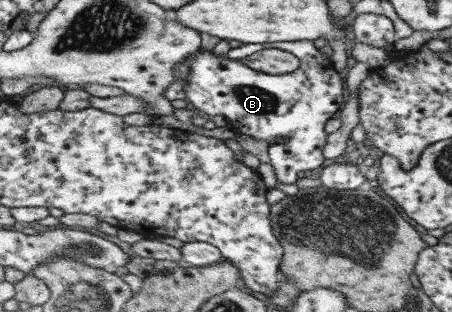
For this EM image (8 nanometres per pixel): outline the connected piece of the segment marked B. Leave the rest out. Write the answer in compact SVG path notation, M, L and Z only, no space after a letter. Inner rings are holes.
M312 40L294 42L266 42L264 44L242 44L230 49L226 56L216 56L212 50L200 50L186 58L189 61L190 72L184 80L185 100L191 102L200 114L208 117L222 116L228 121L228 126L238 134L245 134L254 140L265 140L269 145L270 164L277 175L277 182L296 184L300 172L320 168L325 158L325 147L329 144L326 132L328 120L339 116L340 110L347 98L344 73L336 71L330 59L324 58L318 46ZM278 48L294 53L300 58L300 68L290 74L272 75L250 68L244 59L260 50Z

